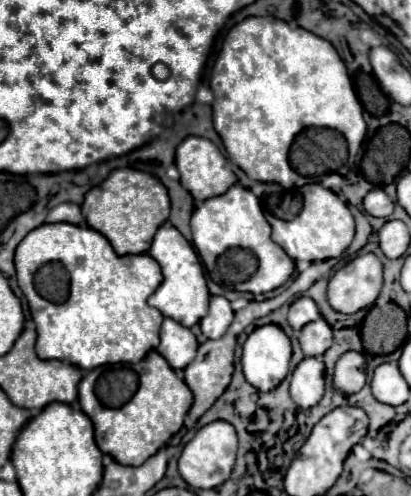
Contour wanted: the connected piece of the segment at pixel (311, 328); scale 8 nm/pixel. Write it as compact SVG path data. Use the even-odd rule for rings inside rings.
M317 319L313 323L307 323L301 329L299 343L301 343L305 357L321 357L333 343L331 327L327 325L325 319Z

